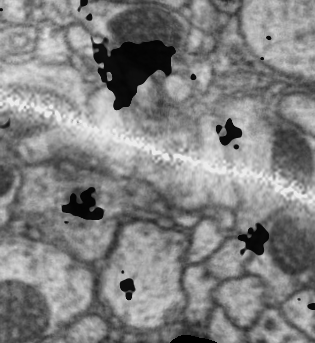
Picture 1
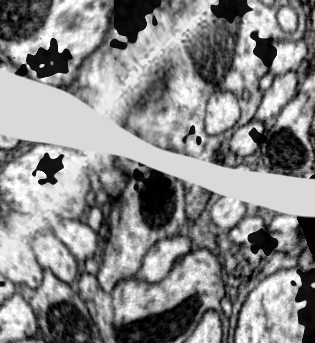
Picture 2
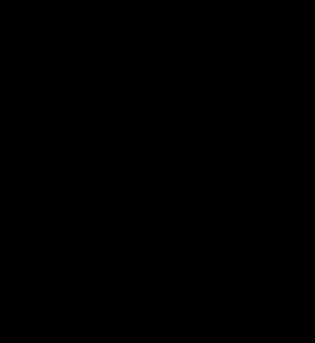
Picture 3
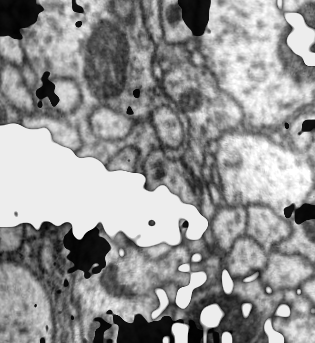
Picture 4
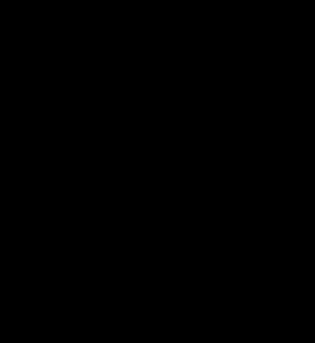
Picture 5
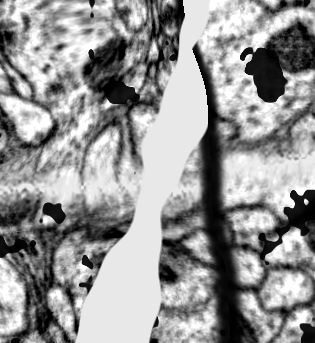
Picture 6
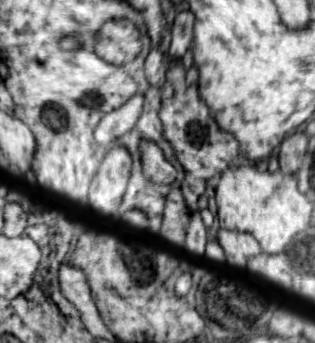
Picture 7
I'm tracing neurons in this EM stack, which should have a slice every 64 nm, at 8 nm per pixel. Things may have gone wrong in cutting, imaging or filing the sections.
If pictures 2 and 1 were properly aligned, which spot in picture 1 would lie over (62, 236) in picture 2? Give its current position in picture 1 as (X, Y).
(210, 250)

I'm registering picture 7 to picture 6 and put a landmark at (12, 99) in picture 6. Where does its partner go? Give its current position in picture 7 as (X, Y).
(0, 117)

